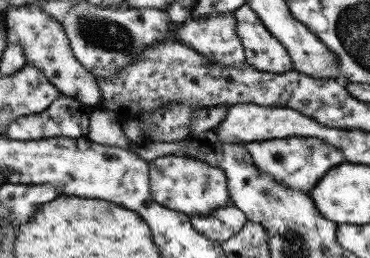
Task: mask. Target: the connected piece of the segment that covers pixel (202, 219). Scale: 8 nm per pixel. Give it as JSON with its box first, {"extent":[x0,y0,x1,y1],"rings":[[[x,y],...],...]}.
{"extent":[191,204,247,242],"rings":[[[228,204],[212,215],[192,215],[191,223],[198,233],[208,239],[223,242],[238,234],[247,223],[247,218],[238,206]]]}

